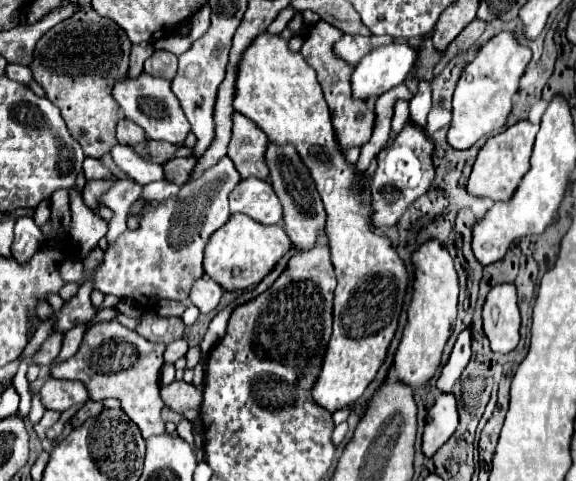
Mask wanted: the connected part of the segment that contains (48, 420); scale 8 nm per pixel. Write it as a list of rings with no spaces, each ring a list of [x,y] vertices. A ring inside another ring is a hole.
[[[45,410],[45,414],[43,414],[41,422],[35,426],[37,436],[39,436],[39,438],[45,438],[45,430],[47,430],[47,428],[51,428],[59,418],[61,418],[61,412],[57,412],[57,410]]]

